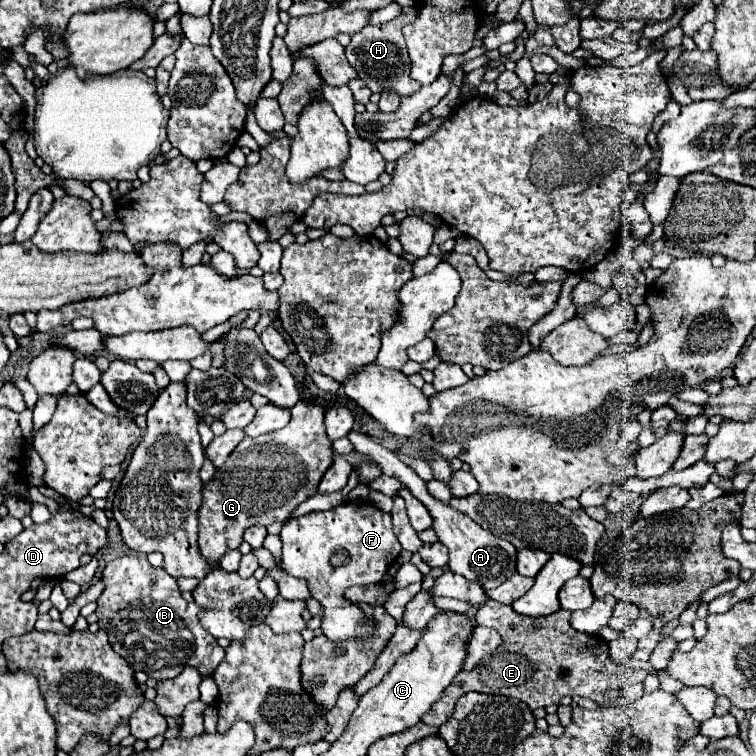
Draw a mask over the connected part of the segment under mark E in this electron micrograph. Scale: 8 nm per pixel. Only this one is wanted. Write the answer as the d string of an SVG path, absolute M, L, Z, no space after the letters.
M488 601L475 615L477 626L490 627L500 633L502 645L494 655L482 657L470 671L460 671L456 681L444 689L444 697L424 715L424 723L442 725L454 711L456 699L470 691L488 695L506 695L528 703L530 709L558 705L562 697L586 697L598 705L608 705L602 699L606 689L622 689L626 685L644 683L650 671L630 671L608 657L608 643L596 635L578 633L570 627L570 611L560 609L550 617L524 617L498 601Z

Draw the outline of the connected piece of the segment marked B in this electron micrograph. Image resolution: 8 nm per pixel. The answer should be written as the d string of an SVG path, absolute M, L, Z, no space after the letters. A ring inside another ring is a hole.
M126 555L106 565L102 581L106 589L98 599L98 625L108 633L112 649L122 655L134 671L144 671L158 681L178 677L188 665L202 677L210 677L216 671L224 659L224 649L198 621L198 613L202 613L204 607L194 601L184 601L176 579L164 569L152 567L144 555Z

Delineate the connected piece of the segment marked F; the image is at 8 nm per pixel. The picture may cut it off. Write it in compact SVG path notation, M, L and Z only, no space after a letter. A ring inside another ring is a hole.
M370 501L342 503L330 511L292 517L290 521L284 523L280 539L282 539L282 569L288 575L306 579L310 595L324 607L320 625L322 633L332 641L346 641L352 637L366 639L366 635L372 633L374 623L360 625L360 621L364 619L364 611L348 603L344 591L352 585L380 583L386 569L400 555L402 547L392 531L390 513L374 507ZM338 551L346 553L346 561L334 567L330 559Z

